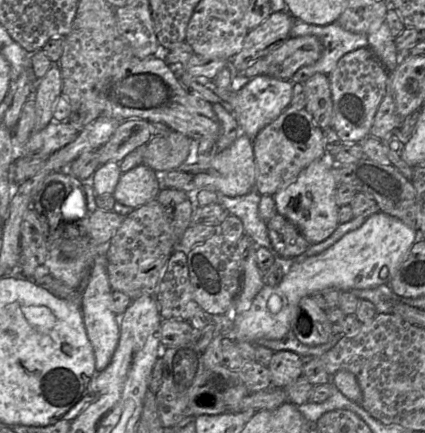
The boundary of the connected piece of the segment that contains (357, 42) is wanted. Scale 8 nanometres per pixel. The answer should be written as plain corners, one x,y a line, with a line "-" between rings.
294,17
290,36
313,35
323,46
320,58
312,65
301,67
289,80
304,83
317,73
329,75
339,59
361,47
368,47
367,34
345,30
338,22
327,25
306,23

